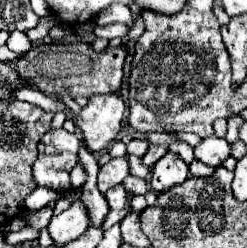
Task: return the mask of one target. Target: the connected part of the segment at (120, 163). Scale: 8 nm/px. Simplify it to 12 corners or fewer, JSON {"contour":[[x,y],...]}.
{"contour":[[112,158],[100,166],[98,190],[122,184],[130,174],[126,158]]}

